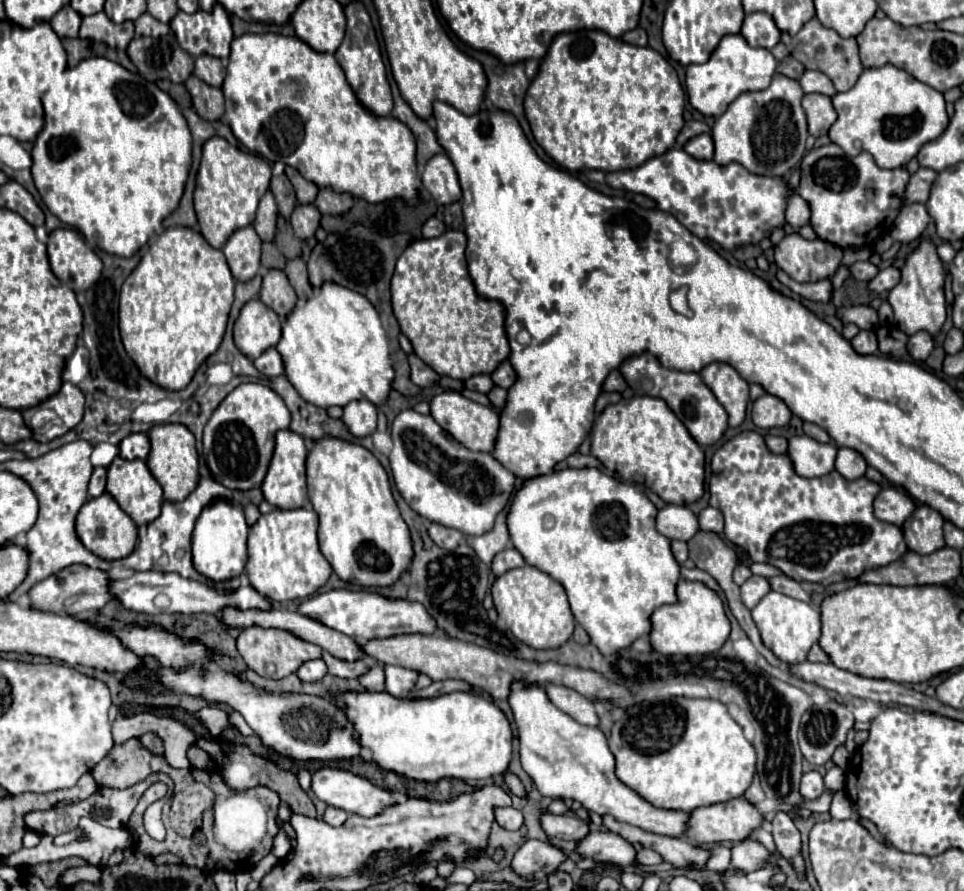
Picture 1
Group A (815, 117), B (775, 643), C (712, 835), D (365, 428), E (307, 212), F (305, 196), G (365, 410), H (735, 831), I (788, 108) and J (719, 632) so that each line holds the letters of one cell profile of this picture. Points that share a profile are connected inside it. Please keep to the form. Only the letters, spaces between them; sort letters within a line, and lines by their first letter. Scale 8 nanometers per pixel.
A
B
C H
D G
E
F
I
J

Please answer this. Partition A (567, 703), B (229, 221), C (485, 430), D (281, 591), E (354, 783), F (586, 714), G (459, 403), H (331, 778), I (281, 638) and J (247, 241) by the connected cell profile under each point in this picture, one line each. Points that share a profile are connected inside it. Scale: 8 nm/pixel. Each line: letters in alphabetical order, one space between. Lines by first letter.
A F
B
C G
D
E H
I
J

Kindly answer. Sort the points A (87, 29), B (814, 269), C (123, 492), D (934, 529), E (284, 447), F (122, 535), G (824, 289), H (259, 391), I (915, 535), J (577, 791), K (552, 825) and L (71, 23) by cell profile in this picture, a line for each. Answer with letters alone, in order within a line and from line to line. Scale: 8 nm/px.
A
B
C
D I
E
F
G
H
J
K
L

